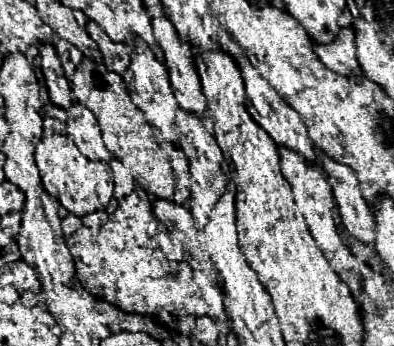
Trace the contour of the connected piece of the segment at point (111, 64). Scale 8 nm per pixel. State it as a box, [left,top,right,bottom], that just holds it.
[86,20,130,74]

